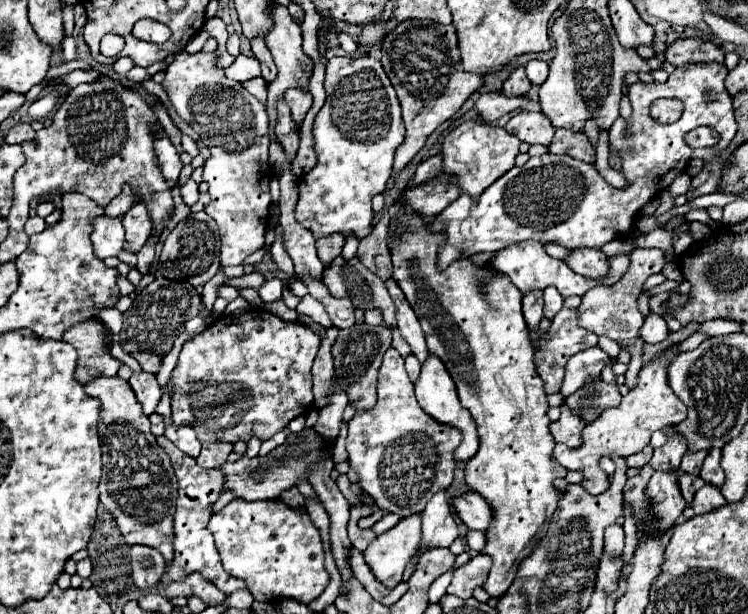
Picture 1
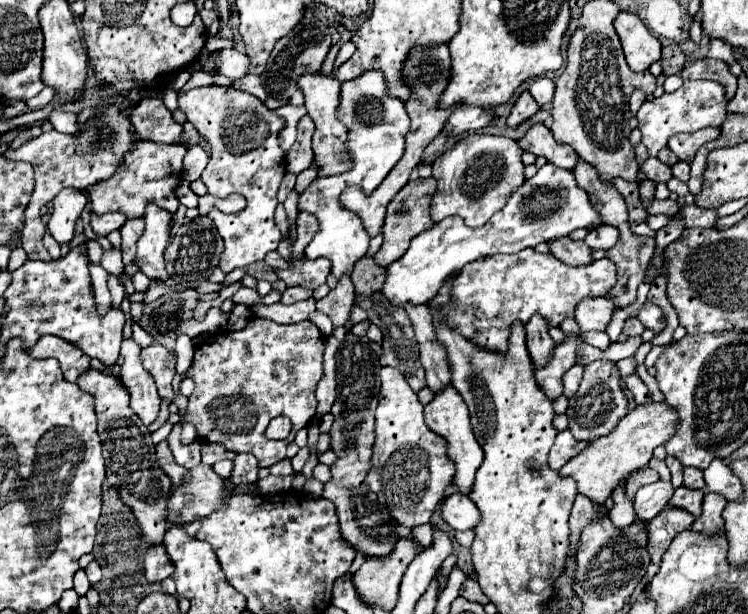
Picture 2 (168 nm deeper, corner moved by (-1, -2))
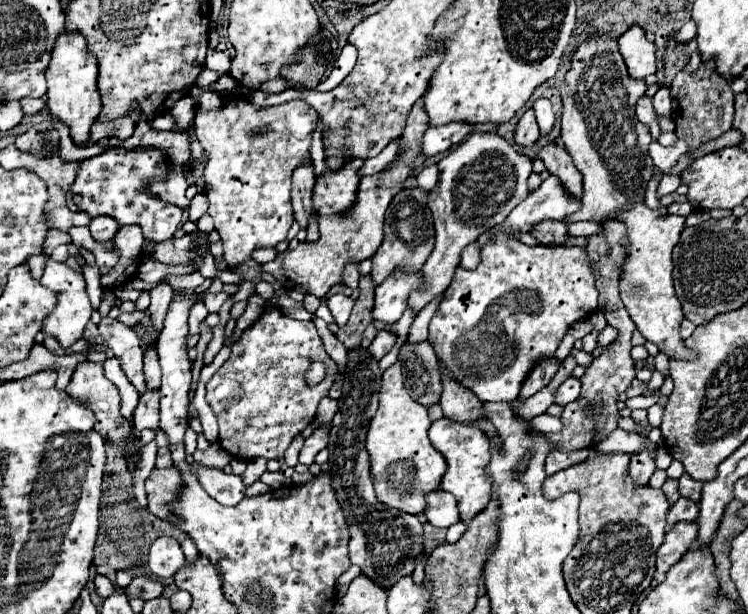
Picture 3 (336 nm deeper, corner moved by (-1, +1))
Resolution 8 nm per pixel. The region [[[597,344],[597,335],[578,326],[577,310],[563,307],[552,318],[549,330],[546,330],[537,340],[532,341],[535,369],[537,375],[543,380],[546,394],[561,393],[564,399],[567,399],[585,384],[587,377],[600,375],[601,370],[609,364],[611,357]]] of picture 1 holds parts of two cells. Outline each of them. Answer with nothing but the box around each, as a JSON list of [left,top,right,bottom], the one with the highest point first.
[[532,307,598,395],[560,346,610,399]]

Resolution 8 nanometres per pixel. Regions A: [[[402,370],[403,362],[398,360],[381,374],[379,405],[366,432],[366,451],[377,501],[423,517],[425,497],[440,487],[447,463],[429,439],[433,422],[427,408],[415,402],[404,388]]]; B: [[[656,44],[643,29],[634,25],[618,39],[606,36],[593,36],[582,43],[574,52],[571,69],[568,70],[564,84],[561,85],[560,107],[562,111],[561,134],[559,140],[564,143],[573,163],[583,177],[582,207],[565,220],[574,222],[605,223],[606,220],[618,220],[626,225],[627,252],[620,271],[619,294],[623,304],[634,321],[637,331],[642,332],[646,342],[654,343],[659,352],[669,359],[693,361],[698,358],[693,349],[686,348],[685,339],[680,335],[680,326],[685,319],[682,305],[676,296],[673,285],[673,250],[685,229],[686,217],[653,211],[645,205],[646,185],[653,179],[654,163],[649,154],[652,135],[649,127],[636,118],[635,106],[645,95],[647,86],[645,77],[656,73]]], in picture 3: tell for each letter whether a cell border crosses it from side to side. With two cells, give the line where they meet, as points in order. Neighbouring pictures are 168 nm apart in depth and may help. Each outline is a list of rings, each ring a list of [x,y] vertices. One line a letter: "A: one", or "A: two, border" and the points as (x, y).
A: one
B: two, border (617, 40), (616, 44), (627, 72), (634, 78), (641, 78), (643, 80)

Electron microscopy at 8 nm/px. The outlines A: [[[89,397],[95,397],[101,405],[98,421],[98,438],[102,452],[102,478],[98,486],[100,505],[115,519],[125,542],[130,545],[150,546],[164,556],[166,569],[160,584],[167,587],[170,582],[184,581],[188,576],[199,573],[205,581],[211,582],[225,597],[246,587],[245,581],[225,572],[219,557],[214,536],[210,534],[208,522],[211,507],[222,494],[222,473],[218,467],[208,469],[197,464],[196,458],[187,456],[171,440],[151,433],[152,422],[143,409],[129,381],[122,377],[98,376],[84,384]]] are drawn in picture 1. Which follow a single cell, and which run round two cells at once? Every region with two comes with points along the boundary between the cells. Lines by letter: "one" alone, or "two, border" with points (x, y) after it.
A: two, border (156, 437), (172, 465), (177, 482), (172, 516), (172, 558), (166, 563)

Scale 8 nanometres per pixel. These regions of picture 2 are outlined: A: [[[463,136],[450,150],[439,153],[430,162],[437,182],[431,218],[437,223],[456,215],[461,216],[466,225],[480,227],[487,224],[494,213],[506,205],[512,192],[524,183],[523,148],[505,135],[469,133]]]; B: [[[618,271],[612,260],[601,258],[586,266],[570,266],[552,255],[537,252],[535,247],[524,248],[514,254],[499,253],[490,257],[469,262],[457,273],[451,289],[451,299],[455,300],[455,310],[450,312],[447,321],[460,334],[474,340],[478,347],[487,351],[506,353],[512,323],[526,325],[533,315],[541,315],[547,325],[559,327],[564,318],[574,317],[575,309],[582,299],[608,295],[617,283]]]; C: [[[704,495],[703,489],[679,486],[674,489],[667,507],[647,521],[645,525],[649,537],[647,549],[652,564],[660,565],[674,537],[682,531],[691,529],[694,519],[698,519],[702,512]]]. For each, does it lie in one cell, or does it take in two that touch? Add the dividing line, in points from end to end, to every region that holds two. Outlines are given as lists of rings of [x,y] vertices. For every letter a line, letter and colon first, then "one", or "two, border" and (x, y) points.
A: one
B: one
C: two, border (667, 506), (682, 508), (695, 518)

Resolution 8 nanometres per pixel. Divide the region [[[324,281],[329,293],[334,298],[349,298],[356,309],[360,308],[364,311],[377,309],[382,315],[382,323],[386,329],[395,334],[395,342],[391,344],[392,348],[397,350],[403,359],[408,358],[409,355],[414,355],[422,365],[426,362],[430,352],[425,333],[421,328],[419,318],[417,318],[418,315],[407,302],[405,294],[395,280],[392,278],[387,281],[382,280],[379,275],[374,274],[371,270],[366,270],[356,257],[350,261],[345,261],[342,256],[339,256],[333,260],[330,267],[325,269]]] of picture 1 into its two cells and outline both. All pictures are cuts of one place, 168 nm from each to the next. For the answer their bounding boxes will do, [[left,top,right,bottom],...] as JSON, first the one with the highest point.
[[324,256,412,359],[386,278,430,365]]

